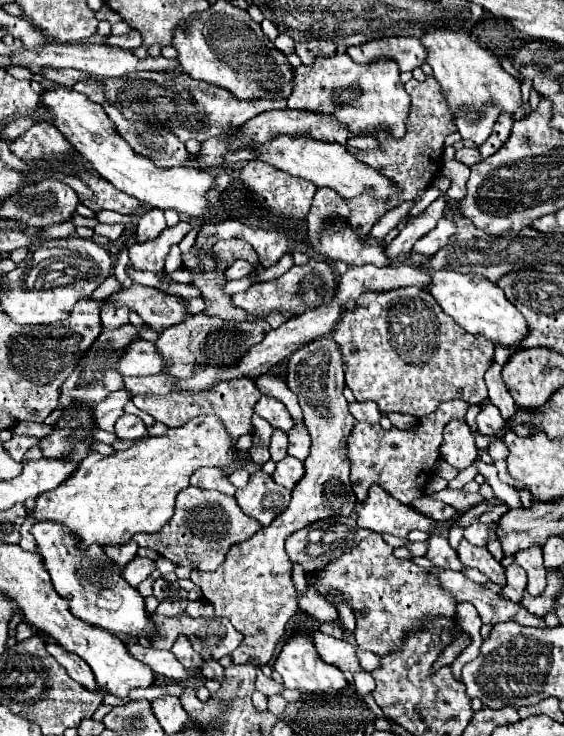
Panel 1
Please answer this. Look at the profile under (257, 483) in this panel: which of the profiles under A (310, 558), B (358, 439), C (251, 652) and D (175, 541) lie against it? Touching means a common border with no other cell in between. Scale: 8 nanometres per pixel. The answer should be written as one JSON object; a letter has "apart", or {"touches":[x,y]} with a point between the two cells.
{"A":"apart","B":"apart","C":{"touches":[281,513]},"D":{"touches":[245,513]}}

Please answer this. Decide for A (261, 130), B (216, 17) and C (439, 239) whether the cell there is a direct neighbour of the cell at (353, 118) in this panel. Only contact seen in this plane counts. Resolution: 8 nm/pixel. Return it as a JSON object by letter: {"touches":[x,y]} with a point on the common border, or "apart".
{"A":{"touches":[323,114]},"B":{"touches":[293,83]},"C":"apart"}

